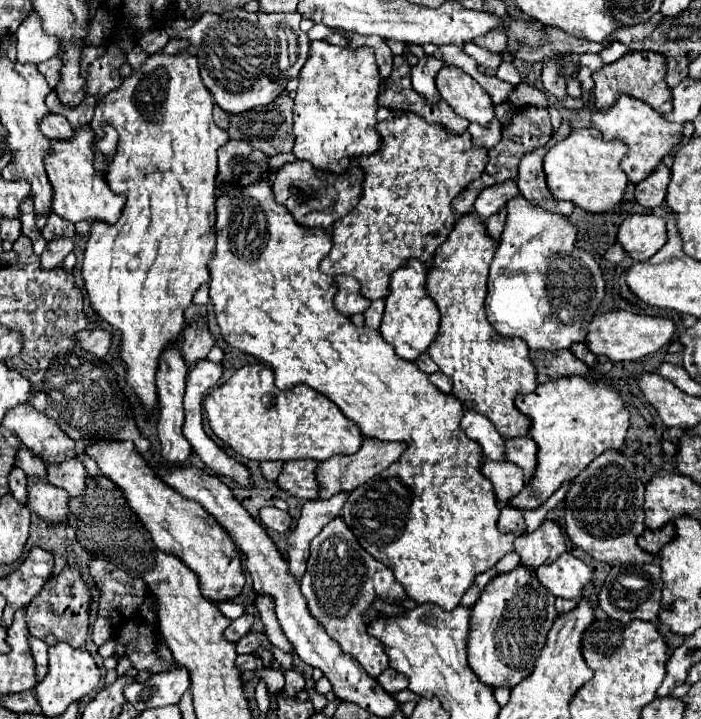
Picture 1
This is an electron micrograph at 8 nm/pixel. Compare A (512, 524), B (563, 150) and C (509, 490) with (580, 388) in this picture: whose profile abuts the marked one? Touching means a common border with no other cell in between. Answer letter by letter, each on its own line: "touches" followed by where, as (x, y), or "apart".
A: touches (514, 508)
B: apart
C: touches (516, 494)

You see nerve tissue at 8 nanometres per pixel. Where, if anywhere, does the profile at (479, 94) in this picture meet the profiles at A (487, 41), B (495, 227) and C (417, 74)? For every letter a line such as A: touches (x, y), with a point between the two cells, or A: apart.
A: apart
B: apart
C: touches (436, 85)

